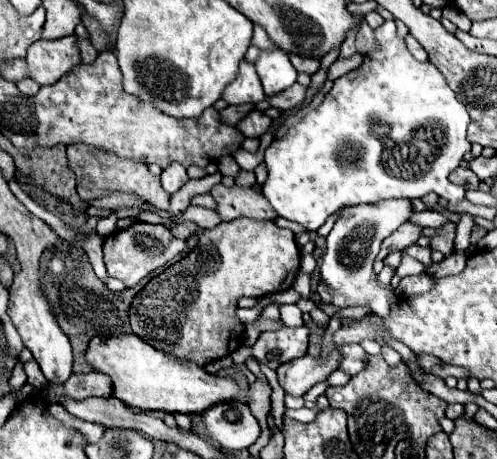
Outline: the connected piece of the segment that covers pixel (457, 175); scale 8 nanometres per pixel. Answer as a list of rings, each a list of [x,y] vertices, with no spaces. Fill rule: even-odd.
[[[458,167],[458,169],[454,169],[454,171],[450,173],[450,181],[452,181],[454,185],[462,185],[462,187],[466,187],[466,189],[476,189],[478,183],[480,183],[480,179],[478,179],[470,169],[462,169],[462,167]]]

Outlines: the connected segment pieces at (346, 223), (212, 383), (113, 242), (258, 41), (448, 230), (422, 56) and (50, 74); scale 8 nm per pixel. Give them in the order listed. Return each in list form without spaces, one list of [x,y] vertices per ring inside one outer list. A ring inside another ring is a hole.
[[[384,199],[372,205],[356,205],[340,211],[340,217],[336,219],[332,231],[330,231],[330,251],[328,251],[328,237],[326,237],[326,251],[322,255],[320,265],[320,277],[328,285],[332,303],[342,307],[358,307],[358,305],[370,305],[372,311],[380,317],[388,317],[390,313],[390,299],[394,297],[392,287],[382,289],[376,281],[376,275],[372,273],[374,257],[380,251],[382,241],[394,233],[402,223],[406,223],[412,215],[412,203],[410,199]]]
[[[112,335],[112,337],[106,337],[106,341],[102,341],[100,337],[94,337],[86,349],[86,363],[94,371],[104,373],[112,379],[112,395],[116,399],[120,399],[128,407],[138,407],[142,411],[156,409],[156,411],[168,411],[168,413],[202,413],[216,403],[232,399],[240,391],[240,387],[232,379],[208,375],[196,363],[180,361],[176,357],[168,357],[166,353],[160,353],[158,349],[150,349],[150,345],[140,341],[140,337],[136,335]]]
[[[142,221],[130,225],[128,229],[116,229],[114,233],[104,237],[104,245],[102,245],[104,265],[108,269],[108,275],[120,279],[126,287],[134,287],[140,279],[144,279],[158,267],[164,267],[184,249],[186,243],[182,239],[176,239],[164,225],[152,225]]]
[[[254,25],[254,37],[252,37],[250,43],[256,45],[258,49],[274,49],[274,47],[276,47],[276,45],[268,39],[266,31],[264,31],[260,25]]]
[[[448,223],[446,227],[440,227],[440,235],[436,235],[432,239],[430,247],[438,249],[444,257],[448,257],[454,251],[454,231],[456,231],[454,223]]]
[[[408,35],[408,37],[406,37],[406,45],[408,45],[408,51],[410,51],[418,61],[428,61],[428,55],[424,53],[422,45],[420,45],[412,35]]]
[[[68,35],[50,41],[40,39],[28,49],[26,61],[30,67],[30,77],[34,81],[40,85],[52,85],[80,63],[78,37]]]

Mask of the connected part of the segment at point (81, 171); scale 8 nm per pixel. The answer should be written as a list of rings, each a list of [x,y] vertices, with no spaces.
[[[70,145],[66,151],[68,151],[68,163],[76,173],[78,195],[84,201],[108,197],[112,193],[126,193],[126,195],[140,197],[142,201],[152,205],[154,211],[168,211],[170,209],[170,195],[162,189],[160,179],[154,177],[144,163],[120,159],[114,153],[104,153],[104,151],[92,149],[90,145]]]

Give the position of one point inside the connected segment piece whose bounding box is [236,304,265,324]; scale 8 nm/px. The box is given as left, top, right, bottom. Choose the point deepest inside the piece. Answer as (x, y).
(247, 316)

